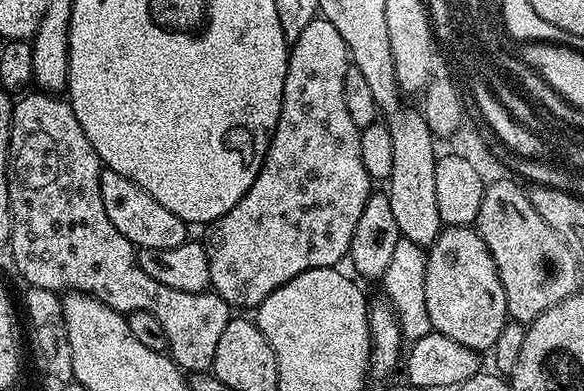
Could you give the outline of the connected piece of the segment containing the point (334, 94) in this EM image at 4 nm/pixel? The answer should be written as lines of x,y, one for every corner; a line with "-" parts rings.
321,17
308,21
307,27
300,32
300,37
296,37
296,41
289,48
286,80
282,94
282,112
274,134
270,137
270,147
266,151
260,173
256,177
256,181
252,181
248,193
244,193
244,197
240,197
240,201
236,201
236,205
232,205
232,209
228,209
228,213
224,213
224,217
209,224
210,236
204,239
204,246
208,253
210,287
214,294
219,295
232,309
238,309
238,307
257,309
264,301
264,297
268,297
268,293
280,289
280,285
292,281
292,277
300,277
300,273
304,273
308,269
338,267
341,259
343,262
349,256
352,233
356,233
356,221
360,221
360,213
363,212
364,205
372,194
370,174
368,169
364,169
364,161
360,161
360,137
358,136
360,128
352,125
352,117
348,117
348,109
344,106
344,73
349,66
351,66
350,52
346,50
344,37
340,37
340,33
336,33
336,25
332,25
332,21

